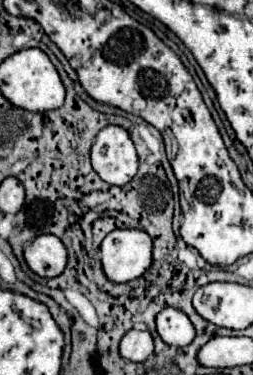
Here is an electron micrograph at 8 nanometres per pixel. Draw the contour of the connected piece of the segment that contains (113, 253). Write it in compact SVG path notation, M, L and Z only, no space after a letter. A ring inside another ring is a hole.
M137 228L113 230L101 244L101 262L111 282L131 282L149 270L153 262L153 240Z

